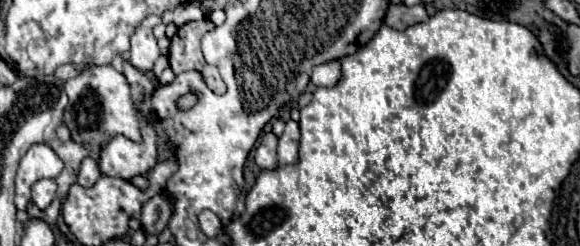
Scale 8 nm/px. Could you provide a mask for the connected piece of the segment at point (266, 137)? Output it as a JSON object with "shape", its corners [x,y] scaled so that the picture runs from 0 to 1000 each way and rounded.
{"shape":[[[457,537],[443,585],[440,610],[440,667],[450,691],[474,691],[481,675],[478,659],[478,553],[467,537]]]}

